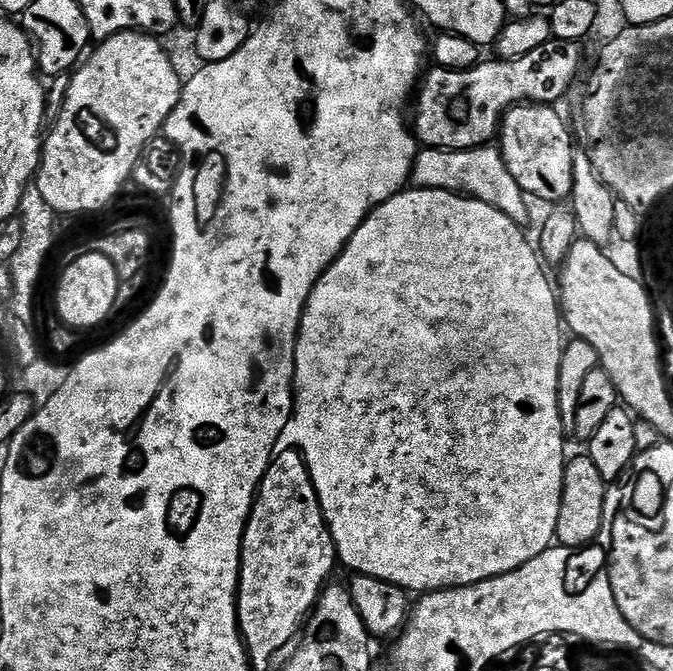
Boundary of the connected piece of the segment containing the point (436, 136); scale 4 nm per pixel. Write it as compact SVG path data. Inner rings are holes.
M553 38L550 42L546 42L546 46L538 46L538 50L533 50L531 54L526 54L526 58L518 58L517 60L501 60L499 58L485 59L483 62L475 64L473 68L467 68L461 72L454 70L446 70L445 68L436 66L433 67L433 72L429 71L423 77L422 83L418 88L418 95L414 100L414 108L416 104L416 124L414 120L414 135L424 148L440 148L444 152L471 152L474 148L483 148L491 145L497 139L498 129L502 124L502 117L510 108L516 107L517 104L546 104L549 106L555 105L555 100L560 100L572 88L572 83L576 80L576 75L580 72L580 63L584 60L583 47L574 42L562 42L561 40Z

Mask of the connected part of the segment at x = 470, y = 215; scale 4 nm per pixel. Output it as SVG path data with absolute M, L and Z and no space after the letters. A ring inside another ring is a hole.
M409 187L398 193L394 198L379 204L374 211L358 226L354 238L342 250L342 254L322 274L322 278L314 286L310 298L304 307L300 319L300 332L296 335L296 378L294 381L294 399L292 402L292 420L286 422L283 439L288 440L287 447L304 457L310 478L314 482L314 490L318 494L318 502L322 506L324 521L328 533L336 547L336 554L341 565L349 568L349 573L378 578L387 584L404 589L409 594L427 594L441 592L443 588L465 588L478 582L486 582L495 576L510 574L510 570L518 570L530 562L530 558L538 558L556 540L558 526L558 510L562 502L564 489L564 439L566 433L562 426L560 407L558 406L558 370L562 366L562 354L566 343L566 332L562 327L562 309L558 303L558 292L548 281L545 265L542 263L537 249L524 237L525 229L516 224L502 210L492 204L477 200L467 194L447 192L446 190L430 190L429 188Z

